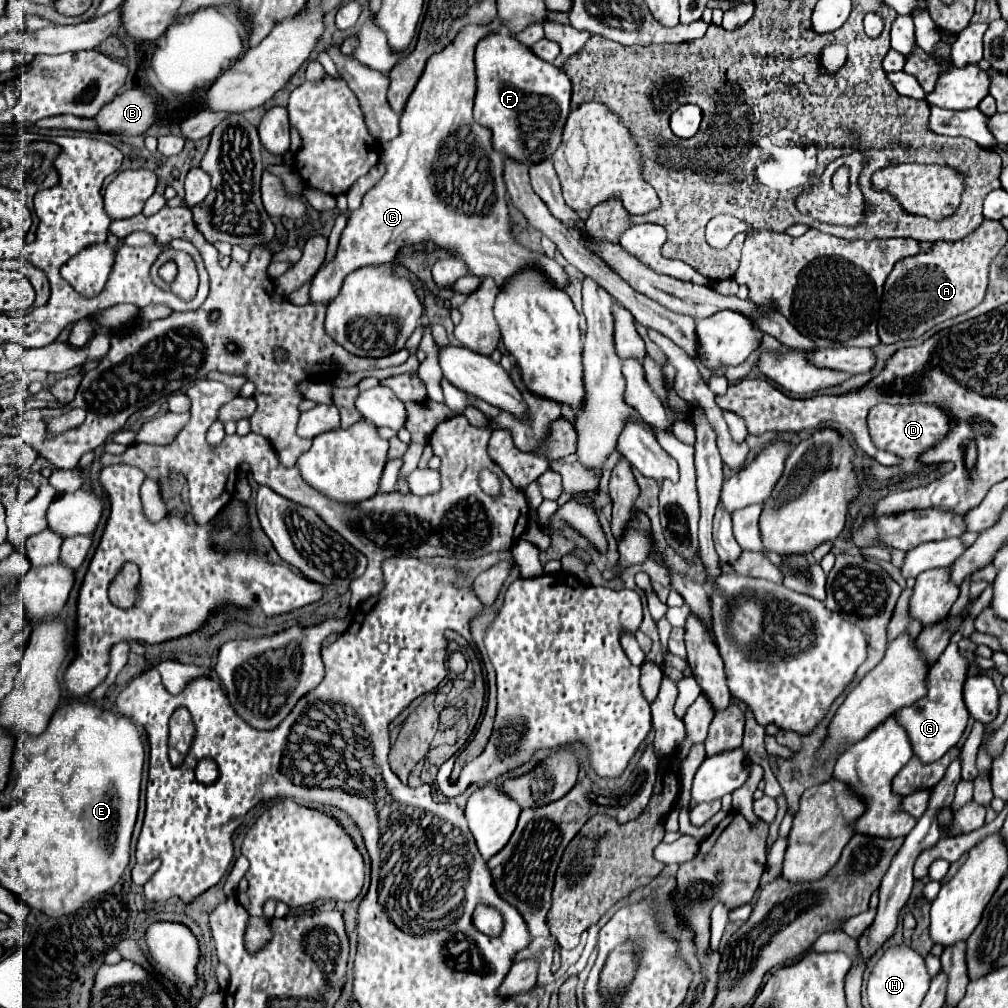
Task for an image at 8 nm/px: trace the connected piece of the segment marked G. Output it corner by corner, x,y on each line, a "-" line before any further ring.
950,642
948,648
938,658
938,662
928,670
926,676
928,694
896,714
896,720
904,726
908,734
914,756
918,756
918,760
924,764
940,760
952,746
956,746
956,742
960,740
966,728
970,716
962,702
962,686
966,680
966,670
968,670
968,660
958,654
958,645

